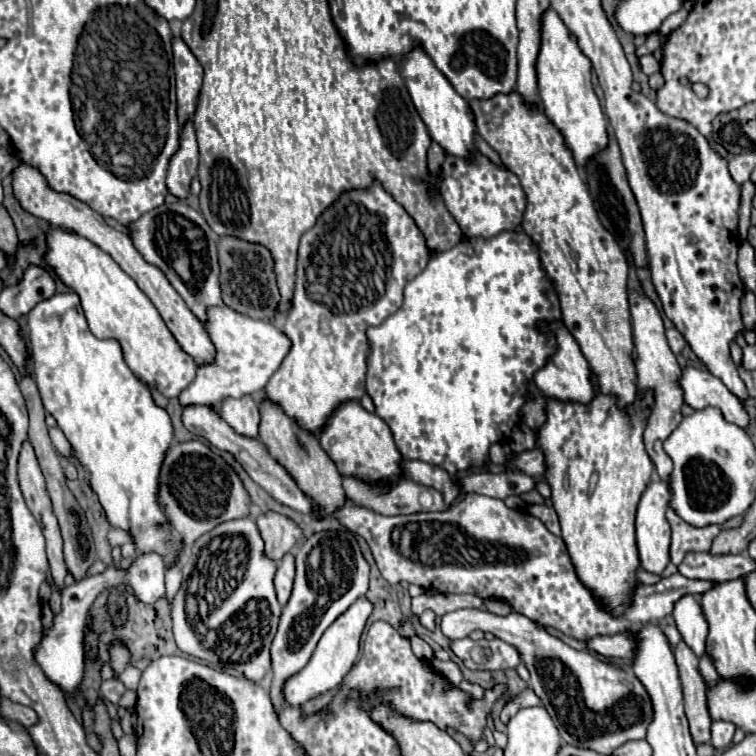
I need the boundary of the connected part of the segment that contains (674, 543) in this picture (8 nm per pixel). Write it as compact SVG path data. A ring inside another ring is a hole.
M667 509L667 521L671 525L673 537L671 537L671 561L679 565L683 561L683 555L687 551L709 551L711 541L719 535L721 529L739 527L743 521L741 516L729 519L725 525L709 525L703 529L697 529L689 523L685 523L673 509Z

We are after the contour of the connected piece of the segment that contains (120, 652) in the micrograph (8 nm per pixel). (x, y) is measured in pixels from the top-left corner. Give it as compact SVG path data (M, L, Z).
M121 645L111 647L111 665L115 673L121 673L129 665L129 651Z

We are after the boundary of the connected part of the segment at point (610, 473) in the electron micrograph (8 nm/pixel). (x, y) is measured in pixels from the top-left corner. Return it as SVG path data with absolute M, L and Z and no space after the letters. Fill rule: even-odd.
M599 391L589 405L547 399L547 423L539 429L537 435L537 445L545 451L547 457L545 479L551 485L551 501L561 521L561 537L567 545L577 577L611 615L623 615L623 611L631 607L635 587L639 585L637 571L641 563L635 543L635 511L655 471L643 447L643 425L647 419L649 403L651 395L647 393L643 399L637 397L631 409L621 411L617 409L613 397L601 395ZM593 473L597 473L595 483L591 483Z

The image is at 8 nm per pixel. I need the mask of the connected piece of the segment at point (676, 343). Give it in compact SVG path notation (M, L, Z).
M667 329L667 331L665 331L665 335L667 335L667 341L669 341L671 351L673 351L673 353L679 353L679 351L683 349L683 345L685 345L683 335L681 335L677 329Z

